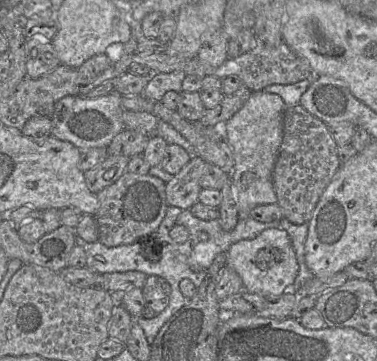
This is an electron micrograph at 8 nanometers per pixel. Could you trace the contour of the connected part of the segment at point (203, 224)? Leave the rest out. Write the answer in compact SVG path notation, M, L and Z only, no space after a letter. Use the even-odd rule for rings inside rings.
M168 206L166 215L157 230L135 243L107 247L99 241L87 242L79 235L75 236L75 241L78 246L83 247L85 250L87 258L85 267L94 272L105 274L139 271L147 275L160 276L170 284L171 294L168 306L153 318L139 317L135 319L143 329L147 342L152 345L162 326L191 300L181 292L179 286L181 280L189 279L198 289L204 281L209 267L219 253L226 252L232 244L241 240L253 239L269 228L283 229L278 221L259 222L250 217L240 219L232 231L226 232L222 229L219 219L205 221L193 215L190 210ZM175 224L183 225L188 230L188 239L183 243L174 242L169 235L171 228ZM199 232L206 232L209 235L208 240L201 242L198 238Z

